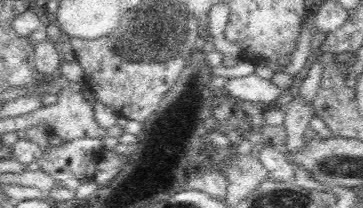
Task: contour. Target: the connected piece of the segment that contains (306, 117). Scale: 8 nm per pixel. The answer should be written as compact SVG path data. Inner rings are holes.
M296 97L288 103L283 121L287 133L284 153L294 154L304 147L307 140L304 131L309 128L313 114L312 104L308 105L302 97Z

